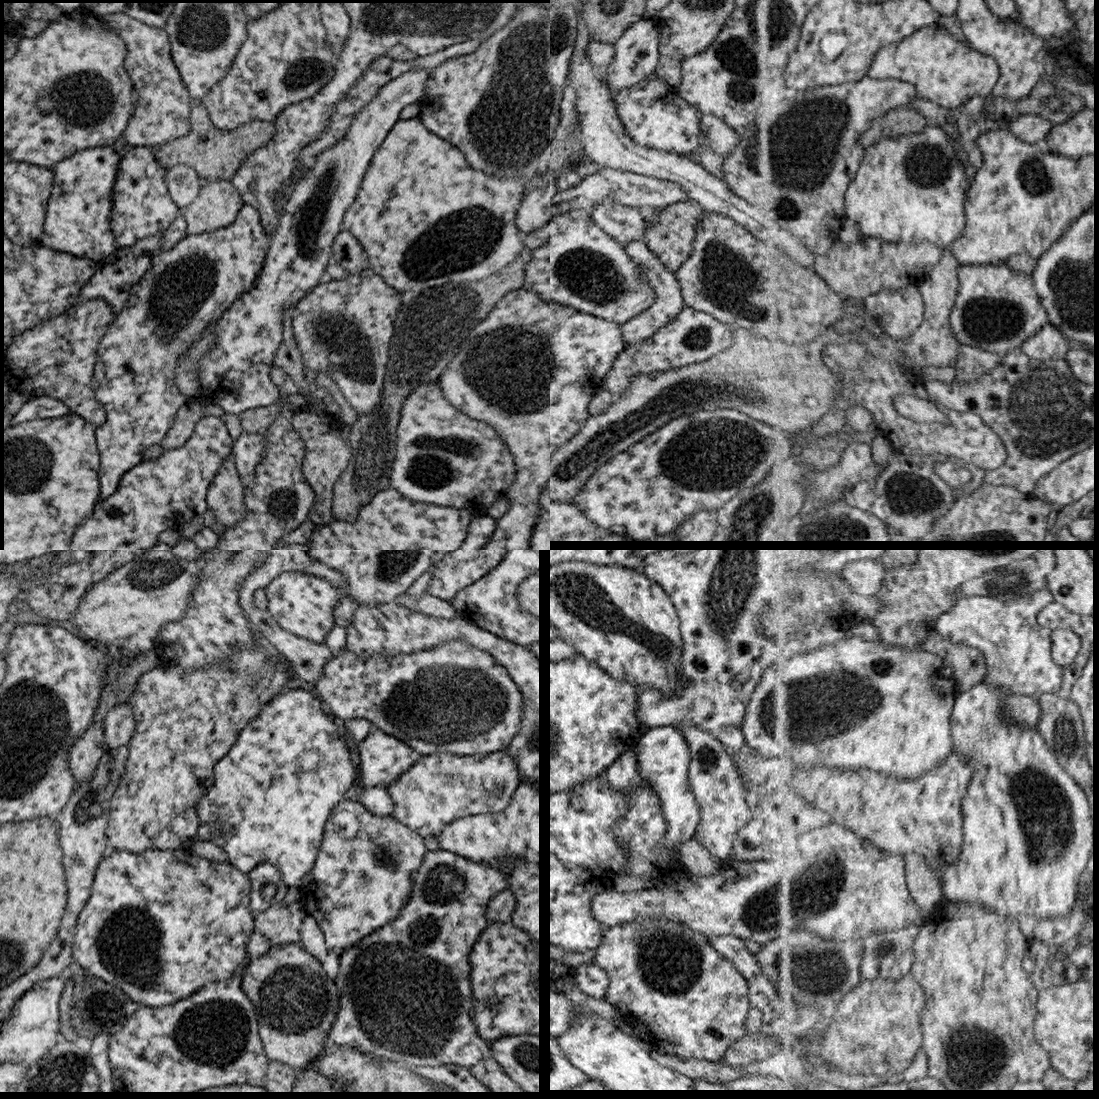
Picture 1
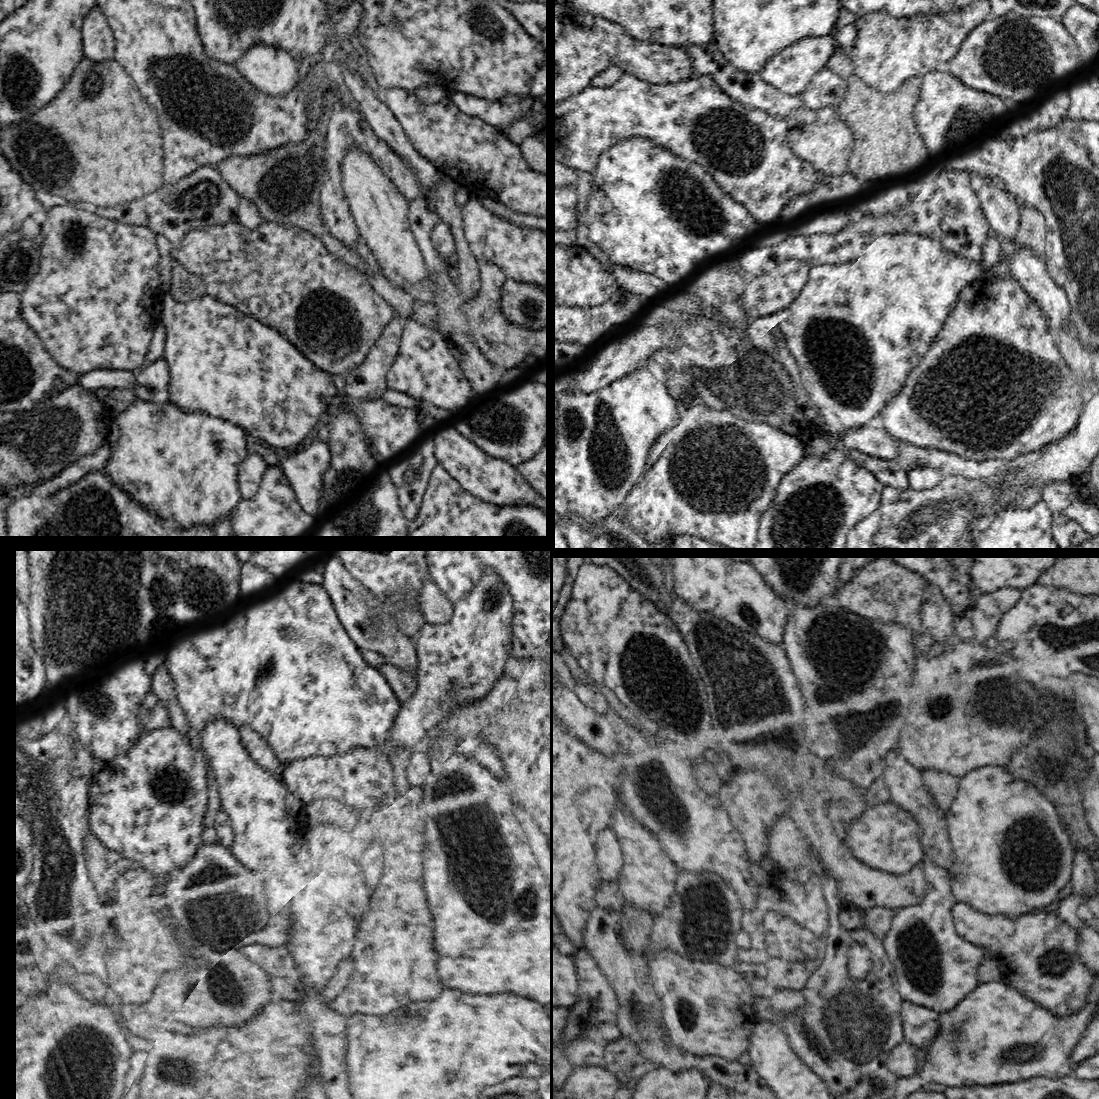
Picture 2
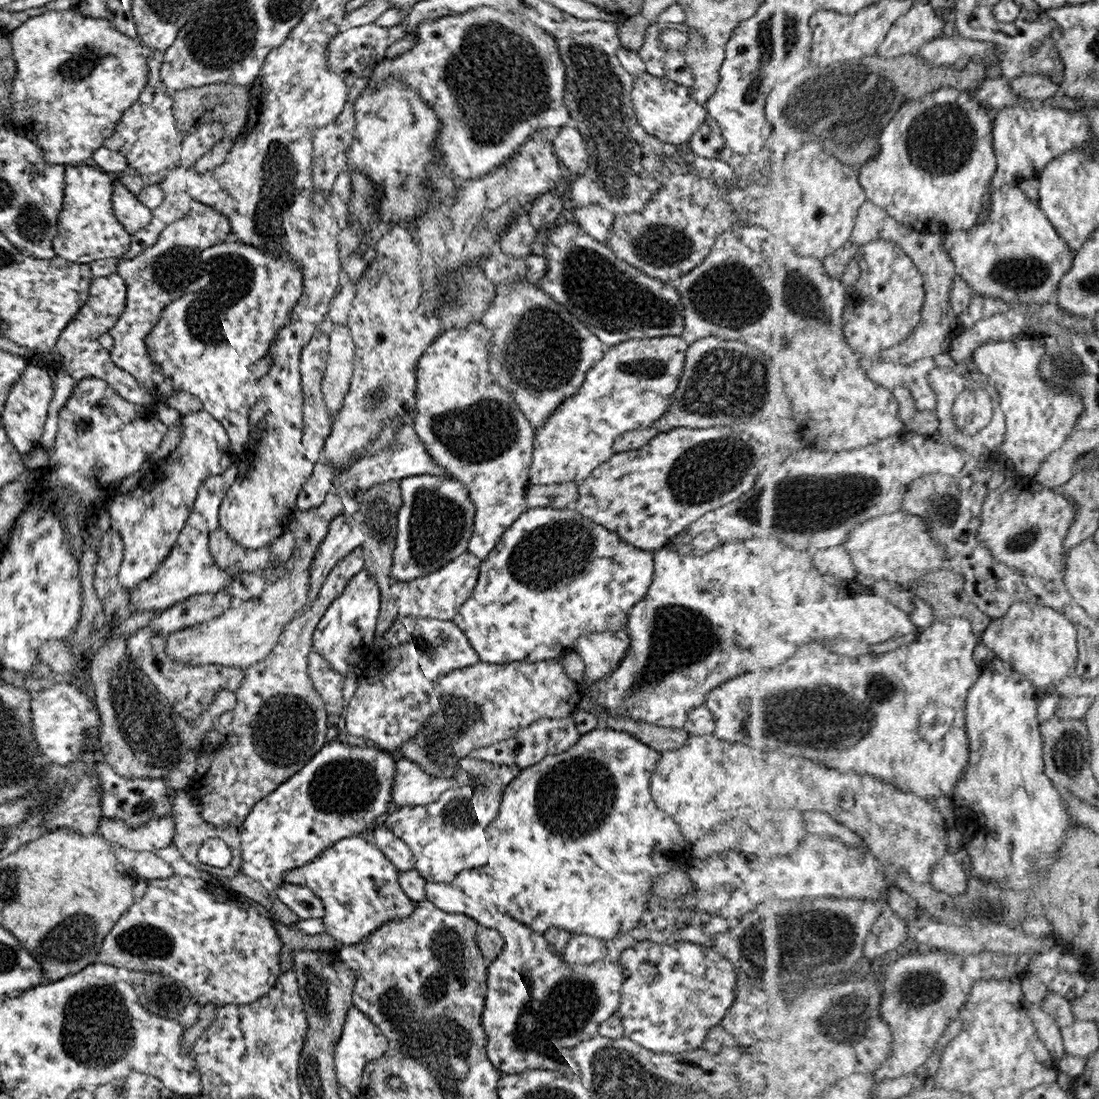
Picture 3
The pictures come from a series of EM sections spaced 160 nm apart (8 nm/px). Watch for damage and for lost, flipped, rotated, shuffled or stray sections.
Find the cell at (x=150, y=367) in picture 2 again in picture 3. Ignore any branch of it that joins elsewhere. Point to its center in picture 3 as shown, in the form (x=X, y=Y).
(x=305, y=904)

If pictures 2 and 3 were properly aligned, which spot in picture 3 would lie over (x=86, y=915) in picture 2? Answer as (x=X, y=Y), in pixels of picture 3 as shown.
(x=769, y=1078)

